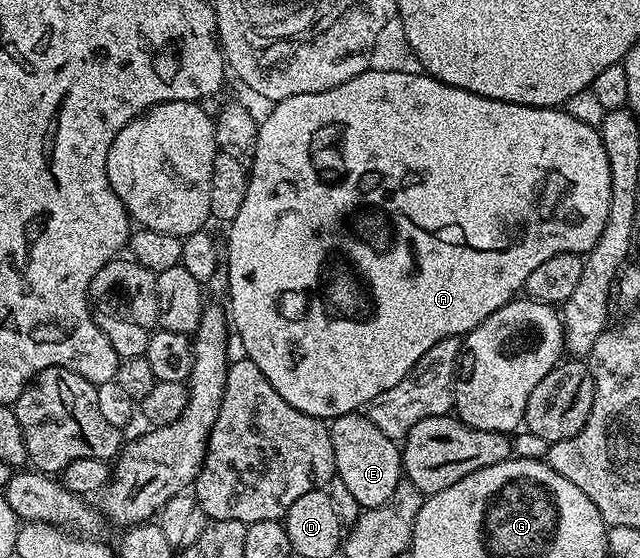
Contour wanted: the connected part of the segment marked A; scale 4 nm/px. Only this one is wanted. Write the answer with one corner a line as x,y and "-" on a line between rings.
368,70
352,77
352,81
344,81
344,85
336,85
327,91
300,93
296,97
277,100
267,119
259,122
256,145
248,163
248,189
244,193
244,205
240,205
240,213
236,213
236,217
228,225
230,236
226,239
226,245
224,241
224,264
228,267
228,281
230,282
228,315
232,320
233,334
238,335
243,341
244,348
247,350
246,358
254,362
256,369
260,369
264,377
268,377
272,389
276,389
276,393
280,393
280,397
284,397
284,401
288,401
290,407
300,409
300,413
308,413
323,421
333,421
342,415
353,415
361,412
366,404
372,401
372,397
384,393
384,389
392,389
392,385
396,385
396,381
404,378
417,365
420,357
424,357
424,353
432,349
432,345
436,345
442,339
465,336
467,331
479,327
492,312
515,298
525,288
528,273
544,265
548,257
556,257
560,253
576,253
585,256
600,241
600,233
604,233
604,221
608,221
610,198
612,198
612,173
608,173
608,153
604,153
599,128
584,125
584,121
576,121
576,117
572,117
564,109
529,107
480,97
476,93
468,93
468,89
456,89
452,85
442,83
433,75
422,71
396,73

